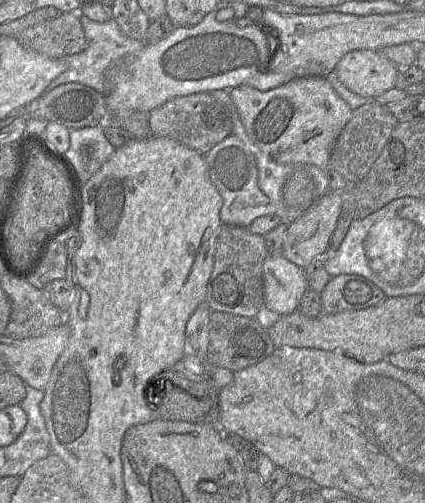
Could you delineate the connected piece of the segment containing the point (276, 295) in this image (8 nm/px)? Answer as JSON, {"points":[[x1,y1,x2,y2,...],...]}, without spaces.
{"points":[[270,253,263,265,264,305,280,315,288,315,298,310,299,302,308,289,305,270,290,262,282,253]]}

